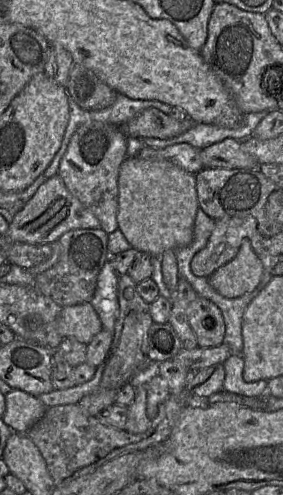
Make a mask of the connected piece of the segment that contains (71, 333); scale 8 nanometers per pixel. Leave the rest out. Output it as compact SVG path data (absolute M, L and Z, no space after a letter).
M90 302L62 307L57 317L57 330L65 338L75 338L88 345L103 329L102 322Z

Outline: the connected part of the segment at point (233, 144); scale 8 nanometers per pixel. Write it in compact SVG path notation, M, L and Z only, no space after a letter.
M226 138L200 150L200 158L204 168L247 168L258 169L261 164L244 152L241 142L234 138Z

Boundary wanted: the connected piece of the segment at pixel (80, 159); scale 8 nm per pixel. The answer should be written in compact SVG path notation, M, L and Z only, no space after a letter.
M98 121L86 123L72 135L57 173L69 192L98 218L101 228L108 234L118 229L118 175L121 164L128 157L127 144L128 138L120 126Z

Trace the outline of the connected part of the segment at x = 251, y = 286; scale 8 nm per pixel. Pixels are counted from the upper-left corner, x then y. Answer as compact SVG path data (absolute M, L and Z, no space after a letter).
M244 239L237 255L208 276L209 284L225 298L238 298L251 293L259 285L264 272L263 264Z

